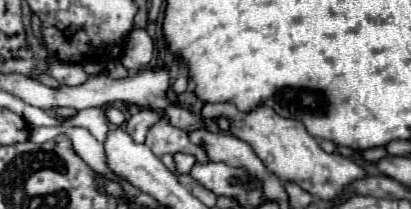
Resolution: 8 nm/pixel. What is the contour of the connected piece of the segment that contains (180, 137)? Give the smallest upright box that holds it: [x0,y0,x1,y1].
[146,119,210,163]

